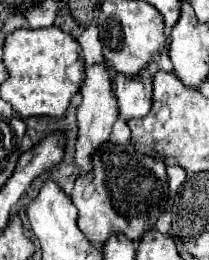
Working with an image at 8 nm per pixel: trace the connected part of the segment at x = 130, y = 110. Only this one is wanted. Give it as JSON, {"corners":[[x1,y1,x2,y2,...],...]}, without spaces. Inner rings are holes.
{"corners":[[148,66,144,72,140,72,140,76,136,76,136,80,128,80,128,76,114,76,114,94,118,98,118,116,128,122,132,118,144,118,150,112,152,106,152,78,154,78,156,68]]}

